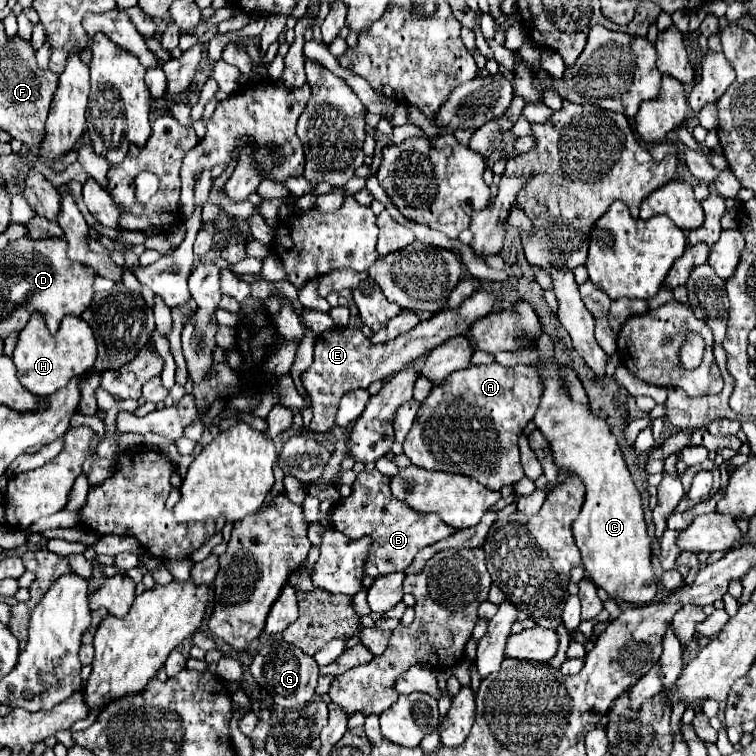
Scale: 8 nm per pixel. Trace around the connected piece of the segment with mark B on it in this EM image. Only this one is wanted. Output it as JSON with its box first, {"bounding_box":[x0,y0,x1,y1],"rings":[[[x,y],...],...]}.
{"bounding_box":[328,469,456,577],"rings":[[[378,469],[358,473],[352,485],[352,493],[340,503],[336,503],[328,515],[330,525],[336,531],[344,533],[346,537],[350,539],[360,539],[364,535],[372,537],[370,557],[364,565],[364,573],[372,577],[404,571],[422,547],[434,545],[456,533],[450,531],[450,527],[446,527],[446,523],[442,523],[442,519],[438,519],[434,513],[418,515],[418,511],[410,511],[410,507],[398,503],[398,499],[390,495],[390,477],[382,475]]]}

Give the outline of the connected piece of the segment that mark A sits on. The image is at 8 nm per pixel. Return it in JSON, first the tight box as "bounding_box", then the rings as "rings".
{"bounding_box":[404,363,542,491],"rings":[[[492,363],[470,365],[468,369],[454,371],[446,379],[446,383],[442,383],[442,387],[432,387],[430,395],[420,405],[416,421],[404,439],[406,457],[422,469],[462,473],[474,477],[492,491],[498,491],[504,485],[514,485],[524,477],[518,453],[518,433],[534,417],[542,397],[542,379],[538,375],[540,369],[542,367],[538,365],[504,367],[500,363]]]}

